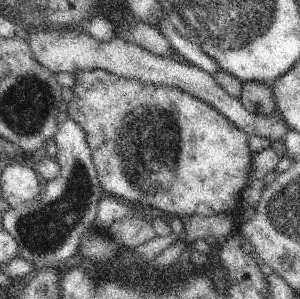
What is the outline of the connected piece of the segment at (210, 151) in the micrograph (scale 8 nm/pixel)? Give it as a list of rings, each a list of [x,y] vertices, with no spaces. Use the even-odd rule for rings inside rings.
[[[85,69],[74,74],[74,94],[66,116],[85,131],[104,195],[143,204],[149,213],[153,212],[153,217],[162,216],[166,221],[193,215],[209,217],[238,209],[241,194],[251,180],[250,138],[212,104],[173,85],[120,77],[105,69]]]

